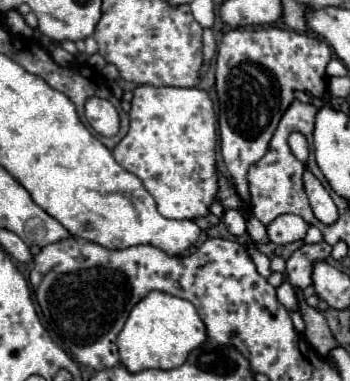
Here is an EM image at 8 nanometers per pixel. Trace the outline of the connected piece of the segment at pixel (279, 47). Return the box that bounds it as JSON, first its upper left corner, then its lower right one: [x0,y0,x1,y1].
[217,26,331,218]

